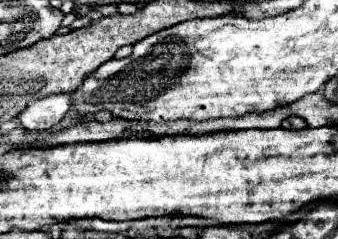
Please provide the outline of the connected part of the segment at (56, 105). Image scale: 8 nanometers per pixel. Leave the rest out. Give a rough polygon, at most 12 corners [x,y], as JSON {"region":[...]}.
{"region":[[68,93],[46,97],[16,121],[30,131],[52,129],[68,113]]}

